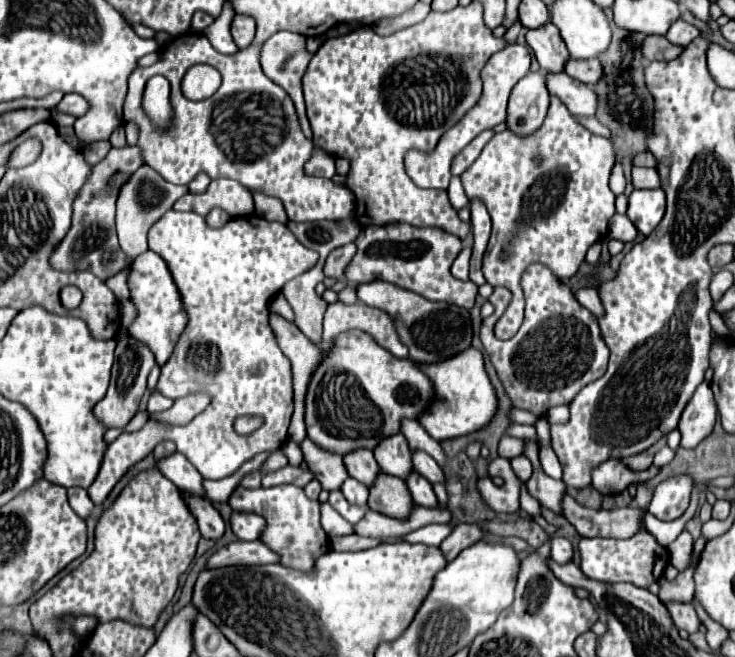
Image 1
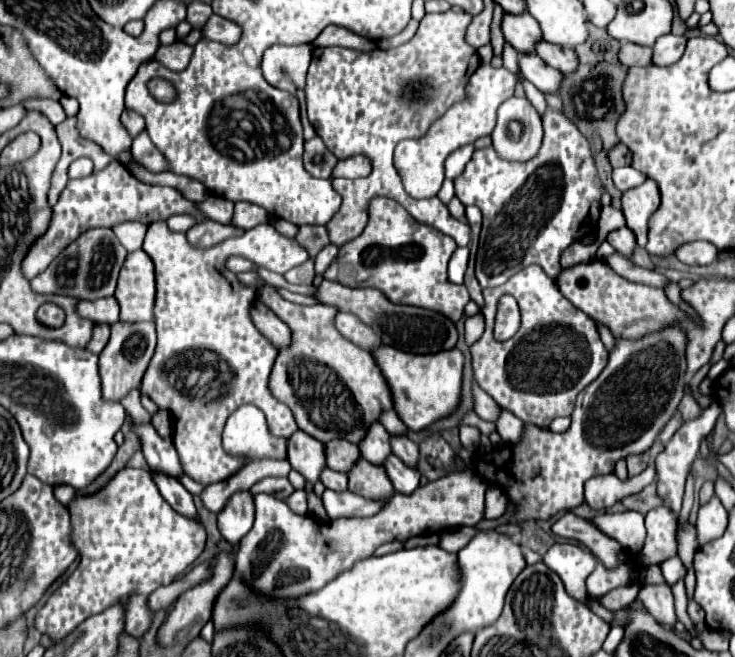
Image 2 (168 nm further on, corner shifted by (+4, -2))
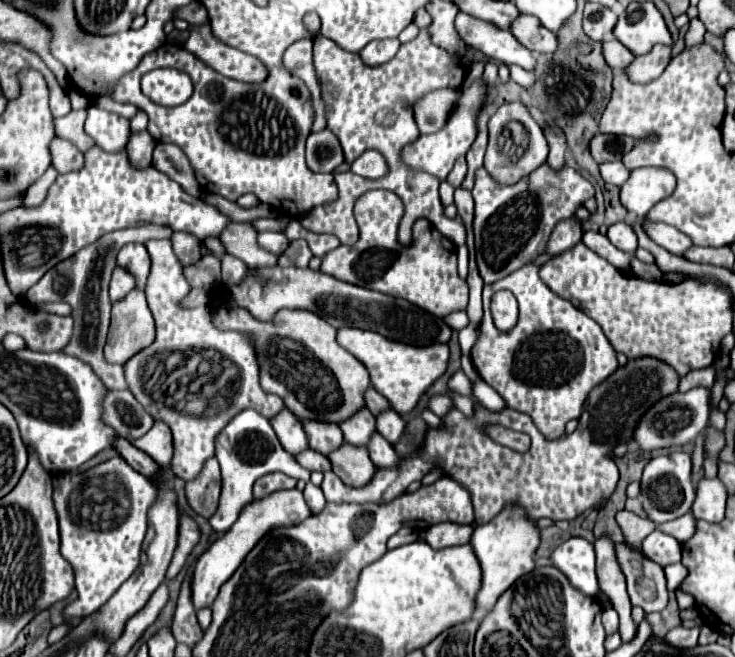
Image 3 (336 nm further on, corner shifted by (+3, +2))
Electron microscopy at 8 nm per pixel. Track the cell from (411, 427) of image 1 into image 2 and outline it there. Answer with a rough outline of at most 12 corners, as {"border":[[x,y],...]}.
{"border":[[395,410],[383,412],[379,422],[391,436],[405,436],[407,426]]}

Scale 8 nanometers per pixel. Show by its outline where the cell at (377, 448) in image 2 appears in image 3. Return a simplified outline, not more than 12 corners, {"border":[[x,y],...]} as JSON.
{"border":[[368,408],[338,426],[348,444],[366,446],[376,432]]}

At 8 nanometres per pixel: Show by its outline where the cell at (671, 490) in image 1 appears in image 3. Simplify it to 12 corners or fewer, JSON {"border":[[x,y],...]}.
{"border":[[658,530],[642,552],[660,566],[680,562],[680,542]]}

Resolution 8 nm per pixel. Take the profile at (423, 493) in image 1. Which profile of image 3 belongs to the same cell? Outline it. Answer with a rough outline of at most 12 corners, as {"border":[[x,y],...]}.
{"border":[[380,434],[368,442],[368,454],[380,468],[396,466],[392,444]]}

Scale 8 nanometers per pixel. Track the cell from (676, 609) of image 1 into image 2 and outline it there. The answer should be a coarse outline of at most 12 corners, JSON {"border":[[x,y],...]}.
{"border":[[667,584],[643,586],[639,600],[665,626],[675,626]]}

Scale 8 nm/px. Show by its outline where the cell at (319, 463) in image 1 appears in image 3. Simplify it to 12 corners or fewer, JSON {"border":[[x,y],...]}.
{"border":[[288,408],[270,418],[290,454],[308,448],[302,422]]}

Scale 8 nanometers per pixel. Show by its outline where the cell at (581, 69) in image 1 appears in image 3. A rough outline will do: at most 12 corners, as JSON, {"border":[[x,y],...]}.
{"border":[[520,14],[510,32],[532,52],[554,52],[556,34]]}

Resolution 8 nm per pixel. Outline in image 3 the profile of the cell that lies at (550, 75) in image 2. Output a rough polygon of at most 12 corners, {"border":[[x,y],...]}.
{"border":[[458,12],[456,32],[486,58],[534,68],[508,30]]}

